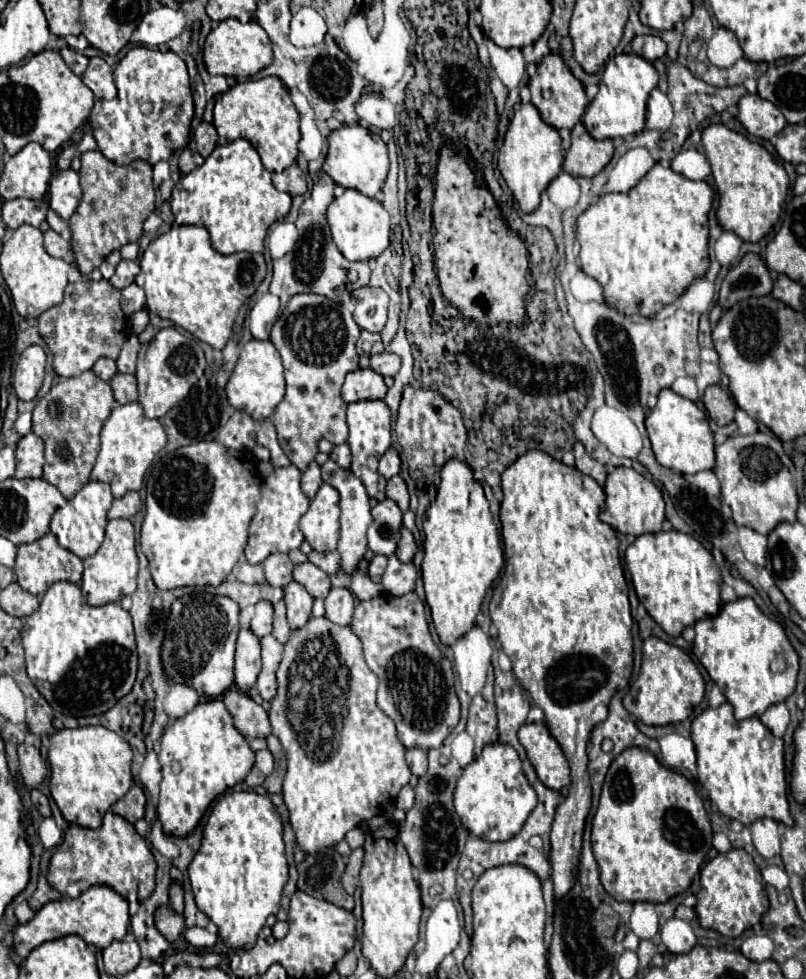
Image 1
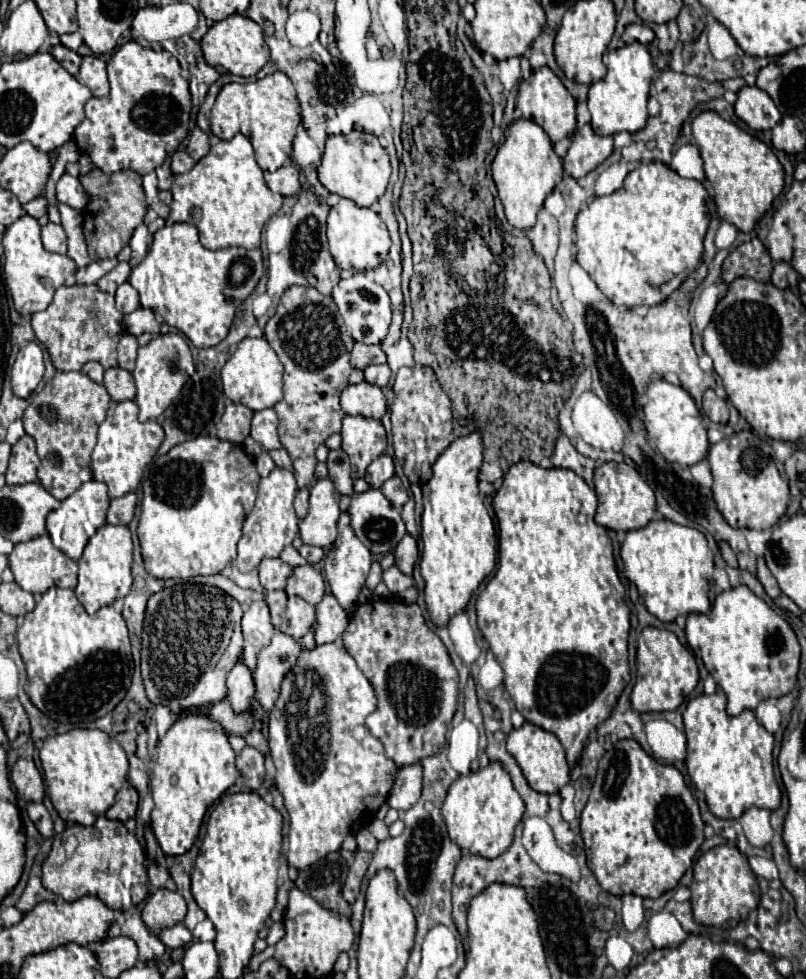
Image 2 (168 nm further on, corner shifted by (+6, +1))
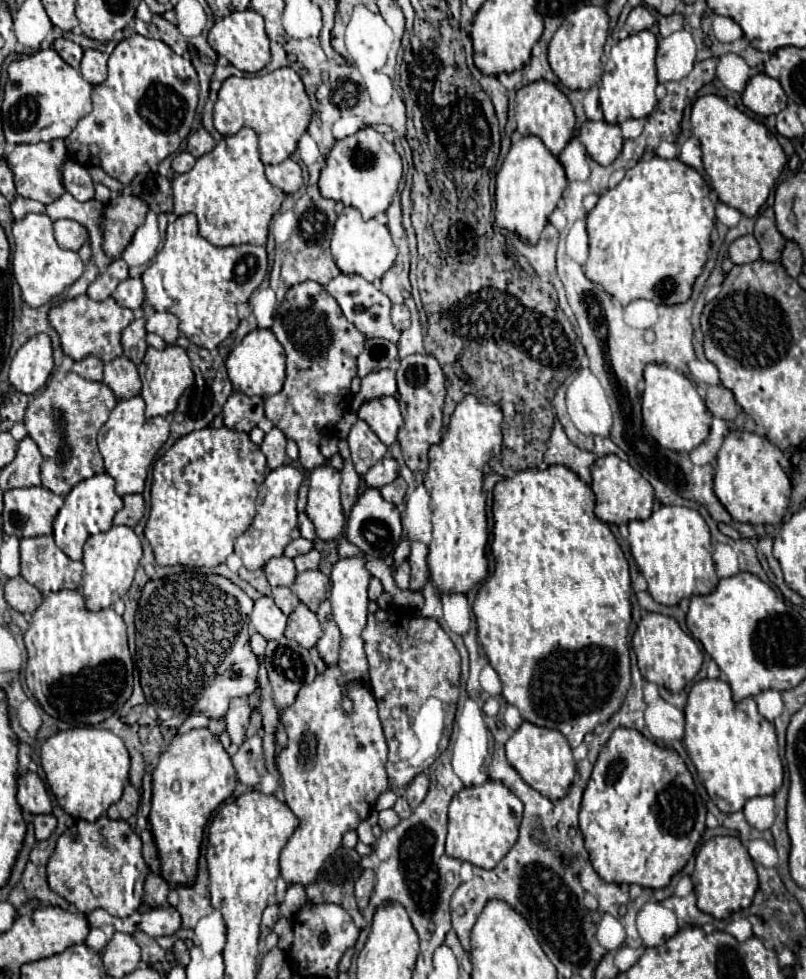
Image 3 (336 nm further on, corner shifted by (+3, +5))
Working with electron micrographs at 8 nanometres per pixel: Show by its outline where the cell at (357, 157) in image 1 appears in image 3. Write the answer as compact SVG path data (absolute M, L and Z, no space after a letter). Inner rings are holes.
M362 128L356 134L340 140L326 158L326 168L320 174L318 186L324 198L342 202L356 208L364 220L386 212L394 200L398 184L402 180L402 158L394 144L386 142L374 128Z

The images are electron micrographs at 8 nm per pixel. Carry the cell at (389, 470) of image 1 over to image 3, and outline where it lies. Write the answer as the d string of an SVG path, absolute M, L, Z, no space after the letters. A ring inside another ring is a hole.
M386 456L380 462L376 462L366 474L364 474L364 482L368 488L382 488L390 482L394 482L398 478L398 464L394 458Z

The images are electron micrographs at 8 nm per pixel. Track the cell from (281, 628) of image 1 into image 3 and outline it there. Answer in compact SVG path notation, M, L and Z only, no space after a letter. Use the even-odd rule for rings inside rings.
M276 586L276 588L272 588L272 598L274 598L276 606L278 606L284 614L290 614L290 612L298 606L296 594L294 594L290 588L286 588L286 586Z

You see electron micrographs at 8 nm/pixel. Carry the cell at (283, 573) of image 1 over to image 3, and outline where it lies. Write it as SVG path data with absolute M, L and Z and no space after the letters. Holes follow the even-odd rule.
M278 556L278 558L268 560L264 566L264 572L266 572L270 586L292 586L292 582L296 580L294 562L286 556Z

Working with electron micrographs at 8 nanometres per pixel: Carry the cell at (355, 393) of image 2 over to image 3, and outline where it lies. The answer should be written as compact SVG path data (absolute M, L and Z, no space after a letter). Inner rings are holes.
M392 396L376 398L362 404L358 410L358 418L364 420L388 448L396 442L396 434L404 424L398 402Z

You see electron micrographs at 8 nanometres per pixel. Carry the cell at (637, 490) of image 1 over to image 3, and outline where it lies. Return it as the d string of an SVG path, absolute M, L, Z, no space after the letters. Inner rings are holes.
M602 456L592 466L592 490L596 496L594 514L598 520L606 524L622 524L630 520L646 520L652 514L654 504L654 490L648 480L642 478L638 470L634 470L628 462L620 460L618 456Z

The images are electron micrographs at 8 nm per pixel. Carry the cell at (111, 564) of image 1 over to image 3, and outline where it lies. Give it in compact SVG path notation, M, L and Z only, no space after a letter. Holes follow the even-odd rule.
M112 526L108 532L94 534L84 544L84 574L82 574L82 596L86 600L88 610L104 610L110 608L118 598L126 596L134 572L138 568L138 560L142 558L142 544L132 528L128 526Z

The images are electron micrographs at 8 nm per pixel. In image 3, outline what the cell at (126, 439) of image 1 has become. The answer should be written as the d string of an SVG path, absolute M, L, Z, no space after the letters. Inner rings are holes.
M134 396L130 400L118 400L110 418L98 432L98 446L104 456L106 472L116 480L116 494L140 494L146 486L148 470L152 468L158 450L170 436L170 426L162 416L146 418L144 416L144 400Z

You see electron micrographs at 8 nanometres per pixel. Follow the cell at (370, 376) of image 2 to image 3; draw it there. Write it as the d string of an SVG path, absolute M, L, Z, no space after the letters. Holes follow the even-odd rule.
M380 370L372 372L362 378L362 388L356 394L356 402L364 404L366 400L382 398L382 396L394 396L396 394L396 378L392 370Z

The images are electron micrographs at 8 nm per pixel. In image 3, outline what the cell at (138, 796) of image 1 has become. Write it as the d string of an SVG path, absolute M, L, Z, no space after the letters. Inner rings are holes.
M126 784L122 798L108 808L108 818L110 820L128 820L130 816L136 814L138 804L140 804L140 792L132 784Z

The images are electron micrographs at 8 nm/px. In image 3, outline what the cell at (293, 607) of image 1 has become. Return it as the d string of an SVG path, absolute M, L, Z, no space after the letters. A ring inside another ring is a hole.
M298 604L298 608L288 616L286 636L302 644L304 648L316 646L316 642L322 638L322 628L316 614L304 604Z

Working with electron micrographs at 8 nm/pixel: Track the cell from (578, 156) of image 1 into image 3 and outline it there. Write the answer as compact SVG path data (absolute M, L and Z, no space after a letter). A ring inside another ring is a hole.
M588 120L582 124L580 142L598 164L612 164L622 150L624 138L618 124L606 124L604 120Z

